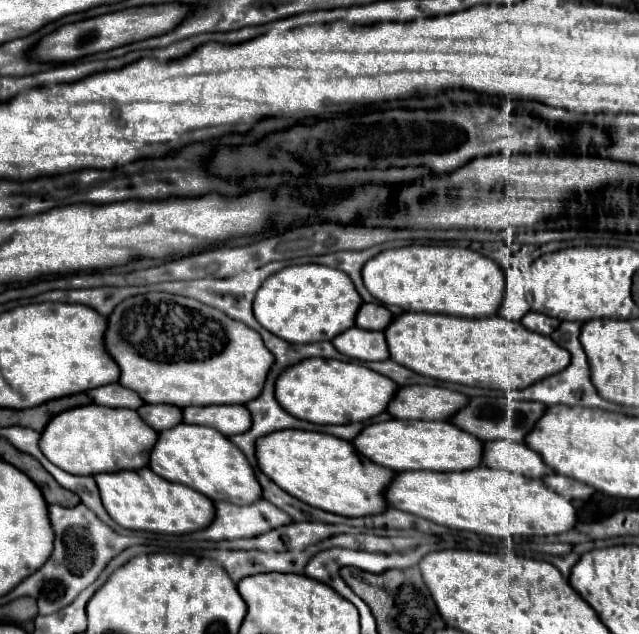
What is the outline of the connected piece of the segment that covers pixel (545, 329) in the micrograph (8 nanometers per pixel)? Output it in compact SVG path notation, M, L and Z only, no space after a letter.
M528 312L528 314L522 318L522 324L524 324L528 330L532 330L532 332L550 336L554 330L558 330L560 320L558 320L558 318L550 318L550 316L546 316L546 314L538 314L538 312Z

